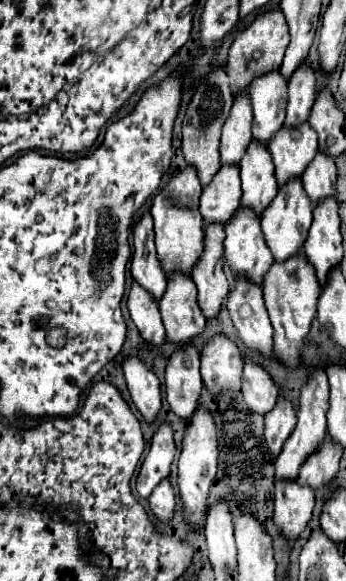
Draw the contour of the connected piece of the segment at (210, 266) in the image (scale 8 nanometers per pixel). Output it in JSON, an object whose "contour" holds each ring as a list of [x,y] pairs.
{"contour":[[[206,225],[204,227],[204,253],[192,271],[192,281],[198,287],[198,305],[206,319],[216,319],[222,303],[228,295],[228,281],[224,277],[224,227]]]}

